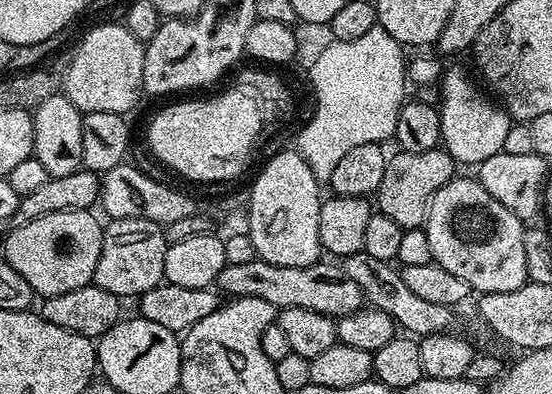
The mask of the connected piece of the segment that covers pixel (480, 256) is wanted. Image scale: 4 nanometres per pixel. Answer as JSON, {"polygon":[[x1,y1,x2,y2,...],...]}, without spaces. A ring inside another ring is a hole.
{"polygon":[[456,175,451,178,437,195,433,195,431,206,427,212,425,228,429,235,429,249,431,251,431,260,436,265,445,267,445,271,458,275,465,279,465,283,472,290,476,289,476,294,492,293,493,291,517,291,517,287,528,283,526,267,526,251,524,218,513,215,509,207,501,207,489,191,474,176,462,177]]}

